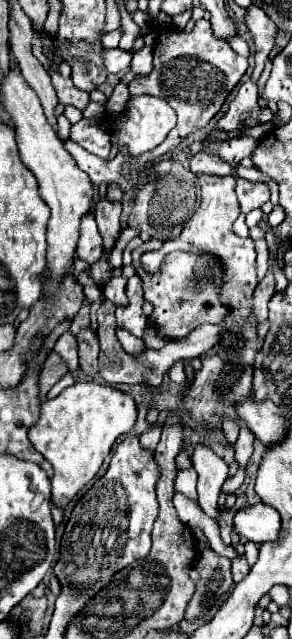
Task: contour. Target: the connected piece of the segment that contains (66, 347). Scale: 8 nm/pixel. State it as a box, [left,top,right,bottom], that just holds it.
[53,331,79,373]

